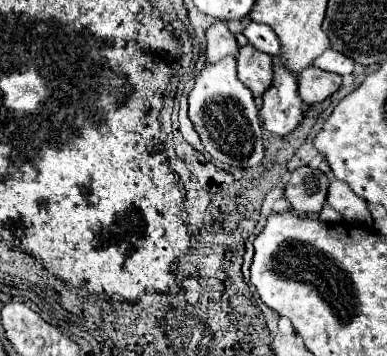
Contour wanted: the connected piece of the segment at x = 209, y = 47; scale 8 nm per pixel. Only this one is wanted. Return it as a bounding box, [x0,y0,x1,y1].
[206,22,238,62]

